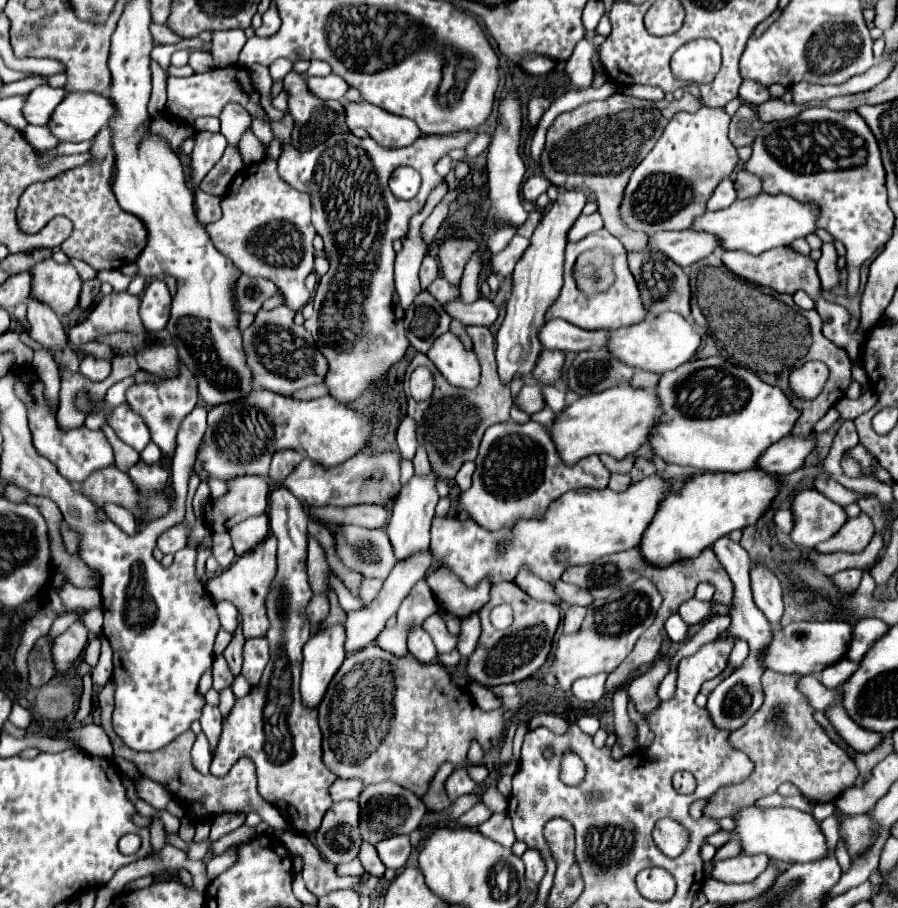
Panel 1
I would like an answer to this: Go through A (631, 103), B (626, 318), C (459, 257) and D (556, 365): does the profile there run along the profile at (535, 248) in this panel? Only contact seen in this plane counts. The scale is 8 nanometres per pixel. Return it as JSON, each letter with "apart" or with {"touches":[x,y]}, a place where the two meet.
{"A":{"touches":[575,189]},"B":{"touches":[562,282]},"C":"apart","D":{"touches":[536,364]}}

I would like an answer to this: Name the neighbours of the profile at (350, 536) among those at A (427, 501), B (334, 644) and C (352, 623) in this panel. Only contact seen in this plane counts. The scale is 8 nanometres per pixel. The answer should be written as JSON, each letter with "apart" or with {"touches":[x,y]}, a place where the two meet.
{"A":{"touches":[391,543]},"B":"apart","C":{"touches":[390,570]}}

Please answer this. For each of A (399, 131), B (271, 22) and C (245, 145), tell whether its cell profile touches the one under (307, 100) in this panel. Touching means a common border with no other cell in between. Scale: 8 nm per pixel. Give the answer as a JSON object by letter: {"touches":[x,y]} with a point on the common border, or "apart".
{"A":{"touches":[344,117]},"B":"apart","C":"apart"}

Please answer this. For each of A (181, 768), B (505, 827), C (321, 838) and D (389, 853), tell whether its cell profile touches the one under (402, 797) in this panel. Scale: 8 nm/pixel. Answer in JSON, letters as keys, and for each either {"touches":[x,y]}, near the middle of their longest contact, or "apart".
{"A":"apart","B":"apart","C":{"touches":[359,821]},"D":{"touches":[391,836]}}

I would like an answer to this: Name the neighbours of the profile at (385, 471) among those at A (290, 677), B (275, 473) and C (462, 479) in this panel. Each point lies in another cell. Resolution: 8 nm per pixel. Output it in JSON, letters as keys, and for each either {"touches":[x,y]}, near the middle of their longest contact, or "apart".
{"A":{"touches":[294,494]},"B":{"touches":[292,470]},"C":"apart"}

